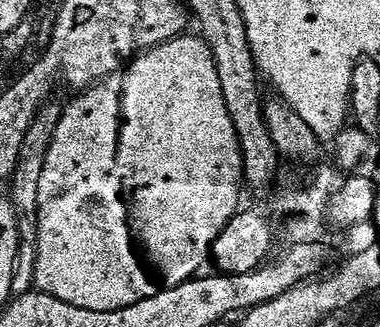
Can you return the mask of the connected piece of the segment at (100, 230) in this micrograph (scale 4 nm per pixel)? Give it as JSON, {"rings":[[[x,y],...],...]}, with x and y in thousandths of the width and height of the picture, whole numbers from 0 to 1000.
{"rings":[[[484,101],[461,107],[453,119],[437,119],[429,131],[408,131],[382,156],[368,156],[353,180],[332,199],[300,217],[279,242],[263,242],[261,251],[239,257],[237,266],[205,281],[195,294],[197,306],[187,318],[168,324],[158,346],[158,367],[150,370],[147,394],[139,398],[137,428],[129,431],[126,465],[118,468],[116,523],[108,529],[105,554],[97,569],[97,737],[95,737],[95,817],[89,875],[100,887],[129,896],[139,908],[161,908],[161,920],[182,920],[182,933],[213,933],[213,945],[318,945],[342,927],[371,920],[403,896],[413,896],[429,878],[463,878],[471,865],[505,850],[513,829],[534,801],[547,801],[555,755],[584,703],[592,700],[595,682],[632,642],[629,624],[629,572],[634,575],[634,514],[632,514],[632,462],[626,419],[618,413],[613,370],[605,367],[605,346],[592,321],[592,297],[582,284],[582,248],[571,248],[571,211],[555,171],[555,150],[534,128],[521,104]]]}

